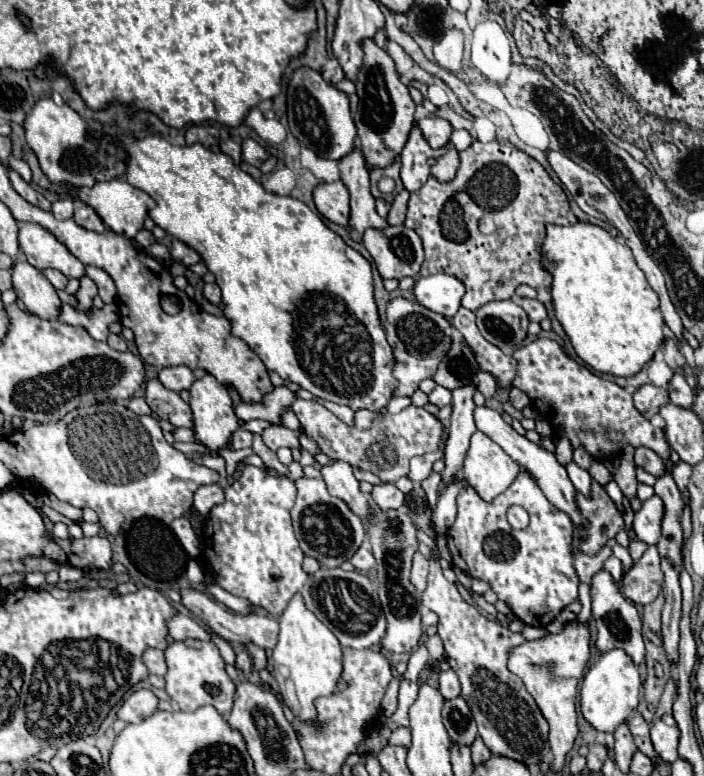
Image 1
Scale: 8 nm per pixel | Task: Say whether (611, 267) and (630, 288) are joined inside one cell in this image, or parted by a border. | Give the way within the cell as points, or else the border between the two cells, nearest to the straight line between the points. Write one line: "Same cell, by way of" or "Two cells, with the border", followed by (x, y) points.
Same cell, by way of (617, 275), (632, 286)

